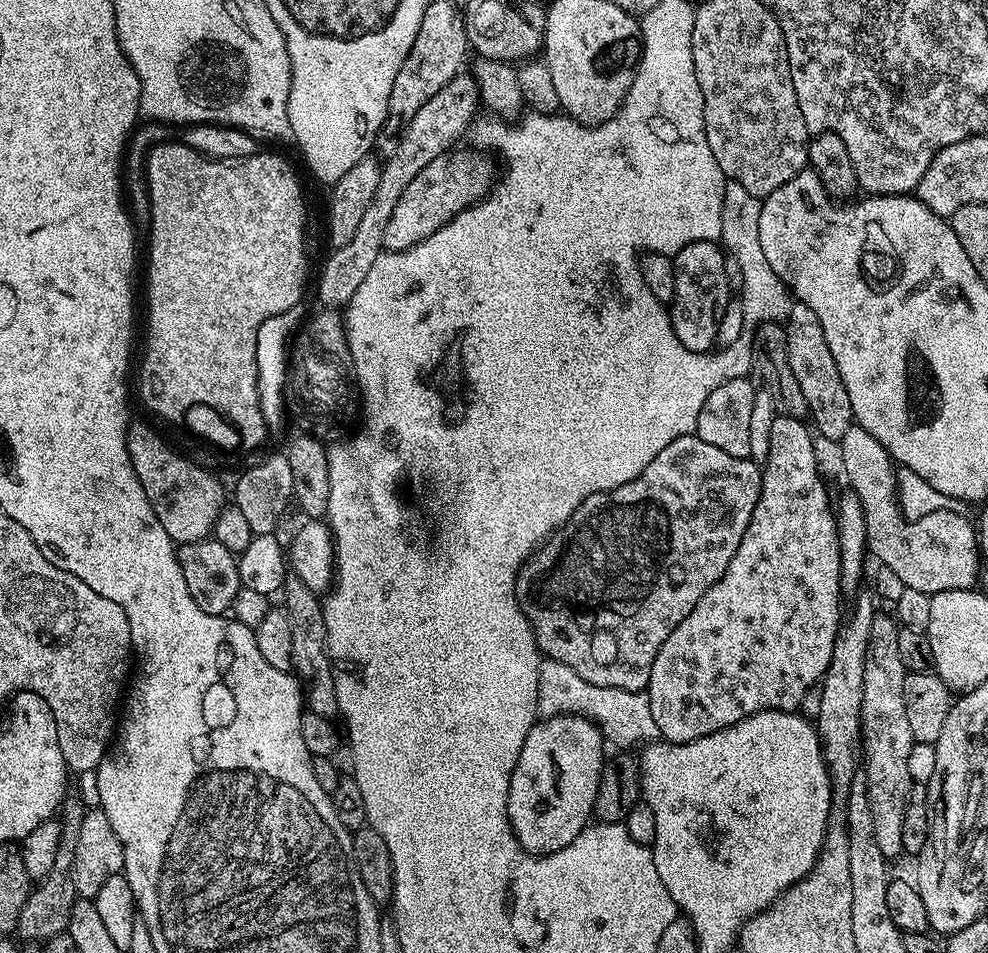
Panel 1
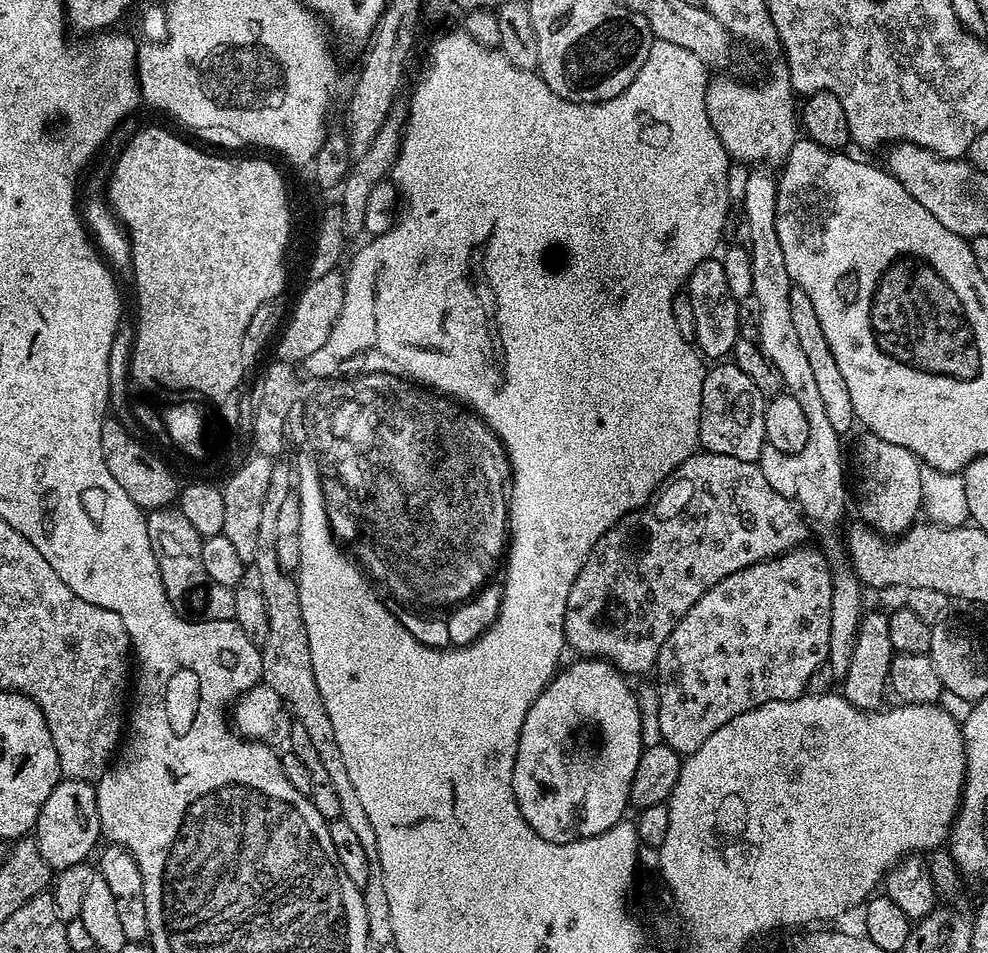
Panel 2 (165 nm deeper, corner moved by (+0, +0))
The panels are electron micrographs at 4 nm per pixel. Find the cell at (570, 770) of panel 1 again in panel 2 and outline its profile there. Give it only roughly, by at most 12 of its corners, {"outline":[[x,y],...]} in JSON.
{"outline":[[561,667],[512,785],[552,844],[625,819],[645,749],[633,686]]}

